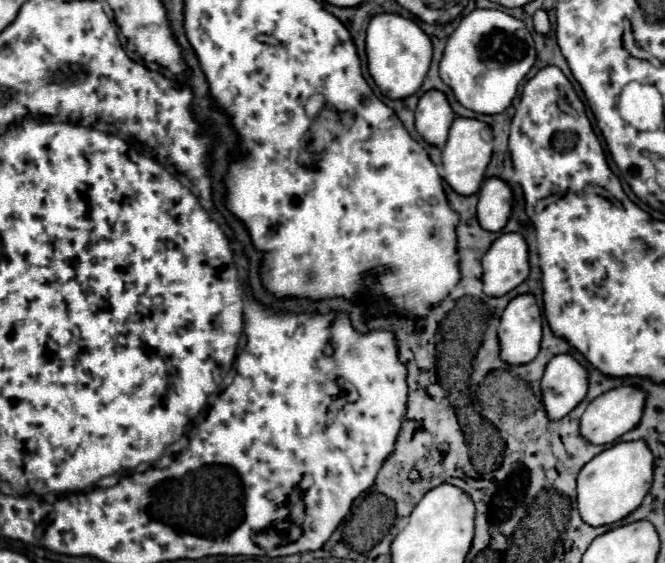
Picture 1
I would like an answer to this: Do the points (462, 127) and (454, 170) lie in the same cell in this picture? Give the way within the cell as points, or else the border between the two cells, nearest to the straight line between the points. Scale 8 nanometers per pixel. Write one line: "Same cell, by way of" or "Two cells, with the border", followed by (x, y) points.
Same cell, by way of (454, 148)

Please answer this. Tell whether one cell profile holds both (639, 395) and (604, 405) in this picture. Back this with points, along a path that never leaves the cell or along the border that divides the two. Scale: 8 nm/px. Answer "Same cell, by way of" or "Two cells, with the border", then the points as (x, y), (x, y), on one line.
Same cell, by way of (621, 397)

